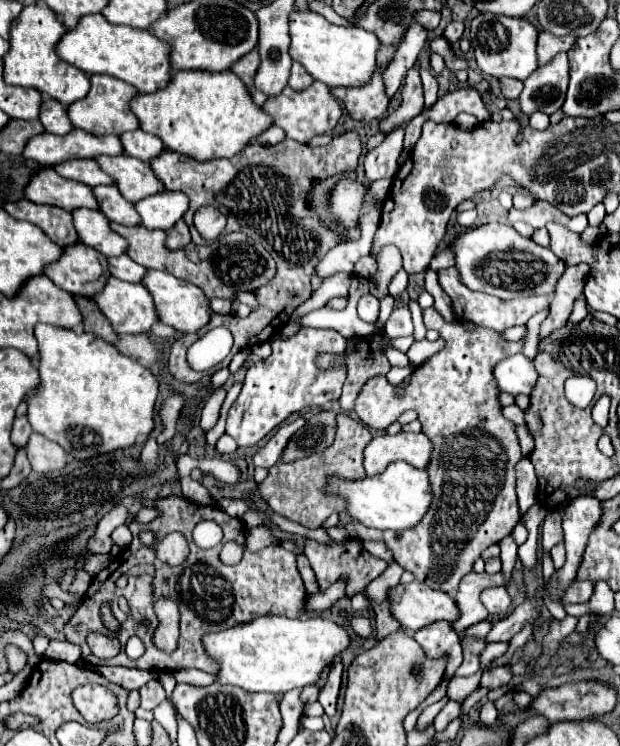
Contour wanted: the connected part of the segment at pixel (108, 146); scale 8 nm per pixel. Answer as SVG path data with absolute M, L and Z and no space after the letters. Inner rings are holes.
M74 128L66 136L56 134L40 134L40 138L32 138L28 142L24 156L28 160L36 160L46 166L56 166L66 160L76 158L98 158L98 156L120 156L124 154L124 146L118 136L96 138L84 130Z

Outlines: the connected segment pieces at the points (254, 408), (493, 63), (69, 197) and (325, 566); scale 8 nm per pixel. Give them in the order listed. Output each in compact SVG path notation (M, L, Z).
M301 328L296 336L292 336L288 340L270 342L270 344L274 344L272 354L266 360L260 360L254 366L250 366L246 372L242 392L234 400L234 404L230 406L228 416L226 416L226 434L232 436L238 442L238 446L242 446L242 448L256 446L272 428L280 426L290 414L300 412L302 408L308 408L308 406L324 406L332 400L338 400L342 384L344 384L344 366L338 366L336 370L328 370L328 372L318 372L314 360L318 356L318 352L344 352L346 342L348 340L340 332L322 328Z
M480 12L470 24L470 42L476 54L476 62L482 72L496 78L510 76L526 80L538 68L536 40L538 40L538 28L530 24L526 18L510 18L510 16Z
M52 168L42 170L32 178L26 190L26 198L40 204L58 206L64 210L78 210L78 208L92 208L98 210L98 200L90 186L74 180L66 180L56 174Z
M308 538L304 542L304 554L306 558L310 560L312 564L312 570L316 572L318 576L318 584L320 584L320 590L332 586L334 582L338 582L340 578L346 578L346 596L354 596L356 592L364 590L374 578L378 578L386 568L388 564L382 560L382 558L376 558L372 556L358 538L348 538L344 542L328 542L328 544L320 544L312 538Z

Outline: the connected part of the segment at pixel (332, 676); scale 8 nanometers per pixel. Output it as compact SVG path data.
M334 664L330 674L328 674L328 682L326 686L320 690L320 698L318 702L322 704L324 712L332 718L336 714L336 700L338 700L338 692L340 692L340 678L342 678L342 664Z

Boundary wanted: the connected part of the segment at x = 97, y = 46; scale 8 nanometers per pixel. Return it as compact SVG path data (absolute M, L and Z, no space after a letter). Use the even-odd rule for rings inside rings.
M92 14L80 20L76 30L64 34L64 38L56 44L56 52L60 58L68 60L72 66L84 70L86 74L110 74L118 80L124 80L138 88L140 94L156 92L166 88L172 80L170 66L170 50L172 46L148 30L138 30L124 24L112 24L102 14Z

